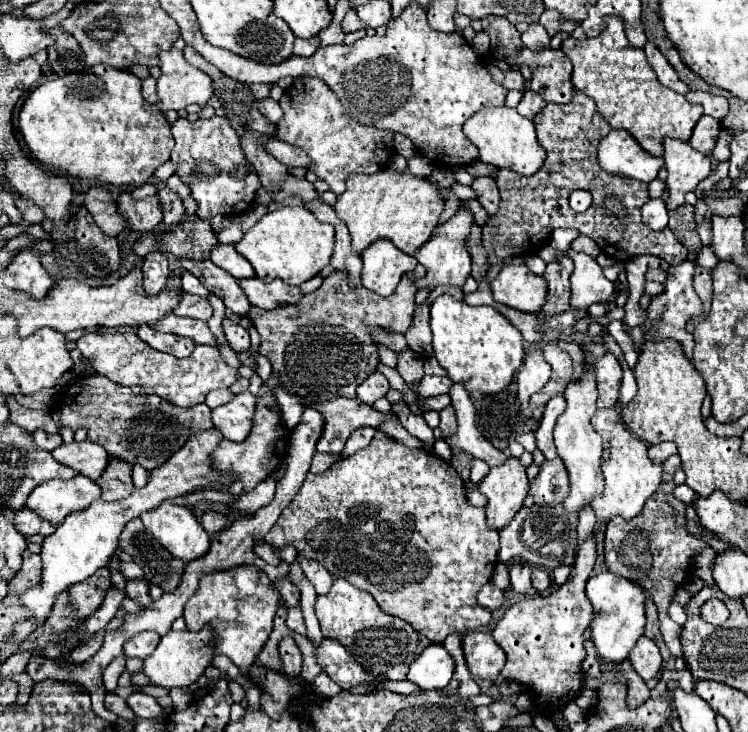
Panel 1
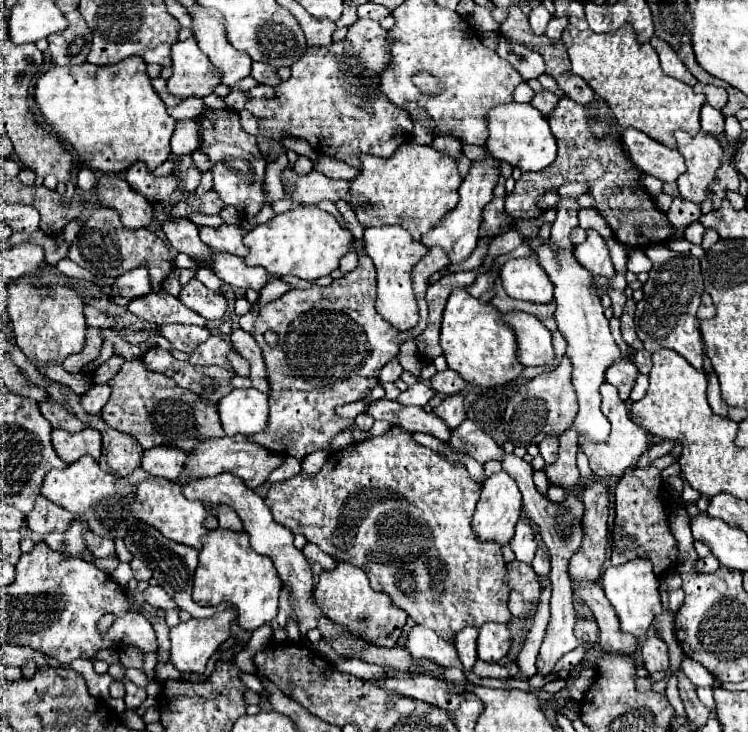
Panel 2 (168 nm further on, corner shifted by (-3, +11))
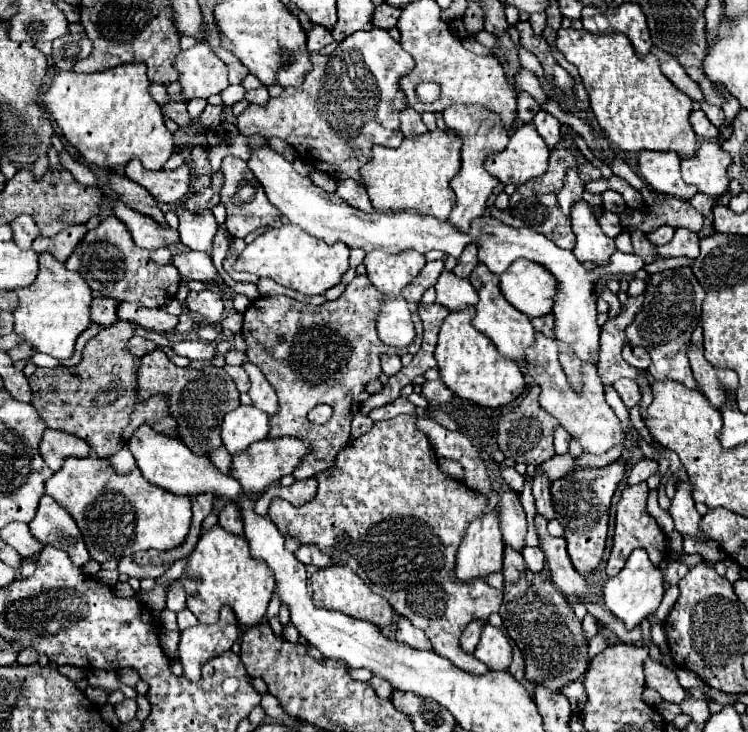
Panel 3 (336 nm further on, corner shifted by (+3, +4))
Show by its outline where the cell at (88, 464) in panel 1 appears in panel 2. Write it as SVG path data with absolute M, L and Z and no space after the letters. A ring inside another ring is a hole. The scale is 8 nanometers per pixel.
M84 428L76 434L68 434L64 430L52 430L52 444L56 454L68 464L76 462L82 456L100 458L102 454L102 436L94 428Z

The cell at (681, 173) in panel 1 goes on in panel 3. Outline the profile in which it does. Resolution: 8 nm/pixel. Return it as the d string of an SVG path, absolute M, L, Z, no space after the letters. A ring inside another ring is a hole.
M702 141L700 151L692 159L682 161L682 179L716 199L728 191L730 179L726 169L730 163L732 157L718 143Z

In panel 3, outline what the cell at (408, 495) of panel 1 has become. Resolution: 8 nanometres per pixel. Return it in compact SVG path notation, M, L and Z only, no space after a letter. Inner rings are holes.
M398 415L374 423L368 433L354 439L338 453L334 467L316 475L318 495L314 501L294 507L284 499L274 499L268 517L276 523L280 533L298 537L304 545L314 543L336 565L348 565L376 595L388 599L398 615L410 619L418 629L424 629L434 653L450 659L468 673L484 675L488 667L472 653L460 649L460 635L470 621L486 621L500 609L502 591L488 587L486 579L474 579L472 583L458 581L454 575L454 561L468 525L488 503L462 481L458 483L440 471L436 451L428 437L416 427L416 421L418 415Z

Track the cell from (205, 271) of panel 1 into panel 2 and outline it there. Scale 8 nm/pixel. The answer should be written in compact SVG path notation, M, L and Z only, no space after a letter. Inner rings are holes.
M164 212L158 214L158 220L168 242L176 252L184 252L198 264L208 266L208 262L212 260L212 250L200 240L196 224L192 224L190 220L166 220Z

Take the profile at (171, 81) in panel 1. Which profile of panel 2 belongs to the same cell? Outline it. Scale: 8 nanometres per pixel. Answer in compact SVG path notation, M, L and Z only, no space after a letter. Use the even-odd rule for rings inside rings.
M194 38L172 46L172 76L168 92L178 98L208 96L218 86L218 76L210 68L208 56L198 48Z

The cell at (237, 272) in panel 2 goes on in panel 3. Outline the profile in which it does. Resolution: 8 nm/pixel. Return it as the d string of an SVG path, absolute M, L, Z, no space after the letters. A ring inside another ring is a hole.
M184 251L172 255L170 263L178 269L182 279L198 279L198 281L214 281L218 277L216 267L208 253L200 251Z

